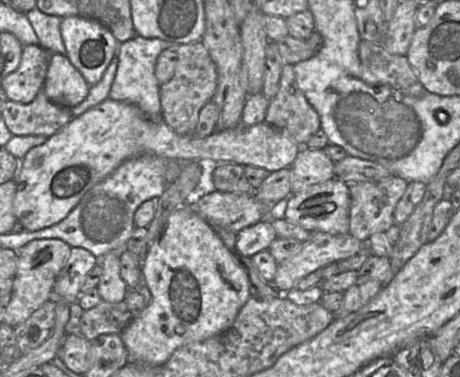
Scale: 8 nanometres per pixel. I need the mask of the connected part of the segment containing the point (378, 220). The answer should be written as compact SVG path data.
M391 176L381 181L359 182L350 185L350 228L349 233L362 242L379 232L385 233L394 222L394 210L405 193L408 182Z

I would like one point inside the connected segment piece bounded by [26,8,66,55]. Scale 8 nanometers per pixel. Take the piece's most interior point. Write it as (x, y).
(47, 27)

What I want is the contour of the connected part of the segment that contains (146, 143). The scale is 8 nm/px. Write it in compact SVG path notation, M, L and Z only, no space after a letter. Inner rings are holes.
M108 98L89 111L73 118L60 131L47 138L43 144L30 149L20 160L19 169L12 179L17 183L13 211L22 231L38 231L55 225L70 213L92 187L108 177L121 163L143 154L178 160L210 159L217 162L259 167L271 173L290 168L301 148L302 146L285 133L266 122L253 126L238 126L220 132L215 131L206 138L180 136L163 120L147 118L136 105Z

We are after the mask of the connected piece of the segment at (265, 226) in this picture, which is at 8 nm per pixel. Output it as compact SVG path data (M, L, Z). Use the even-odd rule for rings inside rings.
M263 220L240 230L236 235L236 250L250 258L258 252L268 250L272 241L278 237L270 221Z

